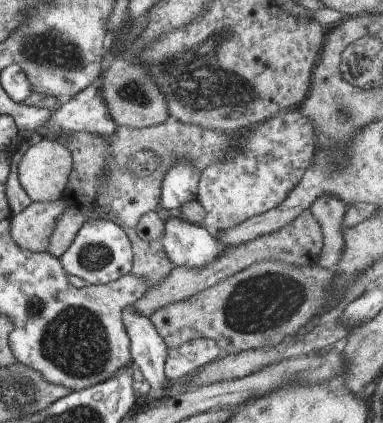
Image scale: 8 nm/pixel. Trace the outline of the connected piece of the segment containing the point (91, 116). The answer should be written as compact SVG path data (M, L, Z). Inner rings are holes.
M110 40L106 42L97 77L87 85L83 91L76 93L69 100L65 100L64 103L61 103L61 105L55 109L52 116L46 122L46 125L40 130L39 135L43 137L43 139L46 139L47 136L50 137L51 132L56 134L61 130L65 130L66 132L87 132L94 136L99 135L99 137L103 137L103 139L109 139L109 137L113 135L116 125L111 121L109 111L107 111L107 105L103 103L103 97L101 97L104 80L103 75L107 71L112 59L117 56L114 55L113 50L107 50L109 43L111 43Z

